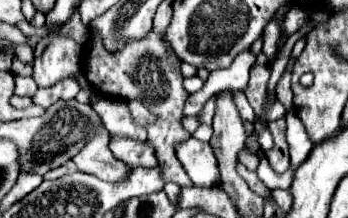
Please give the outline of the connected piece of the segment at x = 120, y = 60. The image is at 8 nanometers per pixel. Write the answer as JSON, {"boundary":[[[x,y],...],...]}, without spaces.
{"boundary":[[[154,31],[148,33],[142,41],[128,43],[118,53],[108,53],[102,47],[102,41],[96,33],[90,37],[90,53],[86,59],[86,77],[92,83],[92,87],[106,95],[106,97],[118,97],[118,99],[138,99],[142,101],[150,111],[158,115],[156,123],[148,125],[148,143],[154,147],[158,167],[162,169],[162,181],[176,183],[180,187],[192,187],[192,181],[188,179],[182,163],[178,163],[178,157],[174,155],[174,147],[182,143],[182,139],[188,139],[190,133],[182,129],[180,119],[184,101],[188,93],[182,87],[182,73],[180,73],[180,59],[174,55],[170,45],[164,41],[164,35],[158,35]]]}

